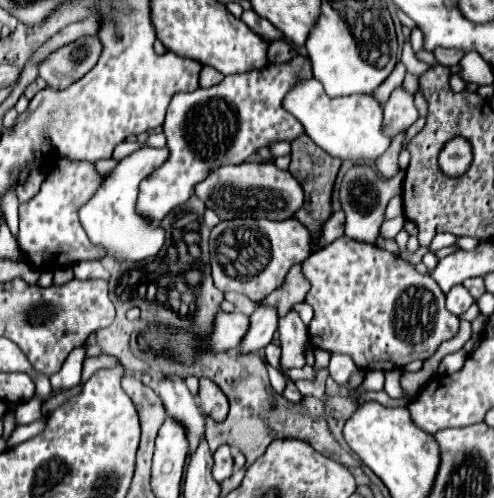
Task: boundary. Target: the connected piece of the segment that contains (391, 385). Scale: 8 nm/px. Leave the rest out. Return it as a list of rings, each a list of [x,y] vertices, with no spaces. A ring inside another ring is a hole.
[[[390,370],[390,372],[386,372],[386,386],[384,386],[384,390],[386,390],[388,396],[392,396],[392,398],[400,398],[400,396],[402,396],[400,374],[402,374],[402,370]]]

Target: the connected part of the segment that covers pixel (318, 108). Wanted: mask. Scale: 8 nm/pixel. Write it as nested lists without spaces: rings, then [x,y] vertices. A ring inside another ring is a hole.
[[[314,78],[308,82],[298,82],[296,88],[288,92],[284,98],[284,108],[294,114],[306,128],[306,134],[330,156],[374,164],[392,144],[392,138],[384,132],[384,116],[382,104],[374,96],[352,94],[344,98],[330,98],[320,82]]]

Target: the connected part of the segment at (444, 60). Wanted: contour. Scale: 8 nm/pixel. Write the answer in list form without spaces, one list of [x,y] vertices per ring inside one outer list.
[[[436,48],[436,50],[434,50],[434,56],[436,56],[436,60],[438,60],[440,64],[452,68],[452,66],[456,66],[456,64],[460,62],[460,58],[464,56],[464,52],[460,52],[460,50],[450,50],[450,48]]]

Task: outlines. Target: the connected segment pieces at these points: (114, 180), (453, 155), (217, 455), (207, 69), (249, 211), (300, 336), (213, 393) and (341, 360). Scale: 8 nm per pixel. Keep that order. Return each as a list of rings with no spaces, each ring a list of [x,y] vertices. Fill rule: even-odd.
[[[142,146],[140,150],[120,160],[118,166],[104,176],[94,196],[78,208],[82,228],[86,230],[94,246],[102,246],[106,254],[116,256],[118,260],[134,260],[134,262],[158,254],[158,250],[166,240],[166,230],[158,222],[150,222],[148,218],[144,218],[136,210],[136,200],[140,192],[140,182],[146,176],[150,176],[164,162],[164,158],[168,158],[166,148]]]
[[[462,136],[450,138],[438,154],[438,166],[446,176],[464,174],[472,166],[472,146],[470,146],[470,142]]]
[[[220,446],[214,452],[214,468],[212,468],[212,476],[216,482],[224,482],[226,478],[232,476],[232,454],[230,454],[230,446]]]
[[[204,66],[202,72],[200,72],[200,86],[202,86],[202,88],[214,86],[214,84],[218,84],[222,78],[224,78],[222,72],[218,72],[218,70],[212,68],[212,66]]]
[[[244,162],[236,166],[224,166],[214,170],[200,186],[196,186],[196,196],[218,214],[220,220],[232,218],[268,218],[286,220],[304,206],[302,186],[292,178],[288,170],[276,168],[272,162]]]
[[[288,312],[284,318],[278,322],[278,332],[280,332],[280,372],[284,374],[286,370],[294,366],[304,366],[304,346],[308,344],[306,336],[306,326],[300,320],[296,312]]]
[[[200,378],[200,402],[202,402],[202,412],[210,414],[216,422],[222,422],[228,414],[228,398],[226,394],[208,378]]]
[[[332,354],[330,358],[330,376],[340,384],[340,386],[348,386],[350,382],[350,376],[356,374],[356,372],[362,372],[362,368],[358,368],[350,356],[344,356],[344,354]]]

